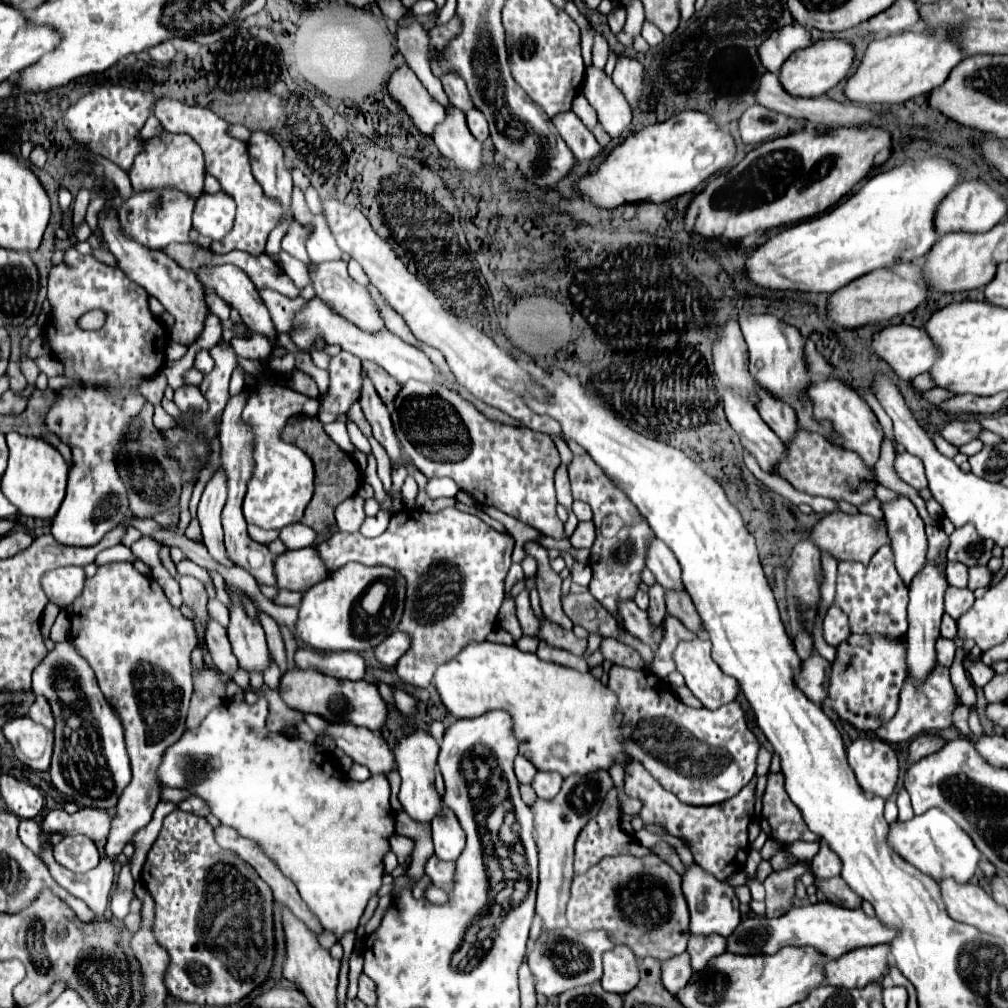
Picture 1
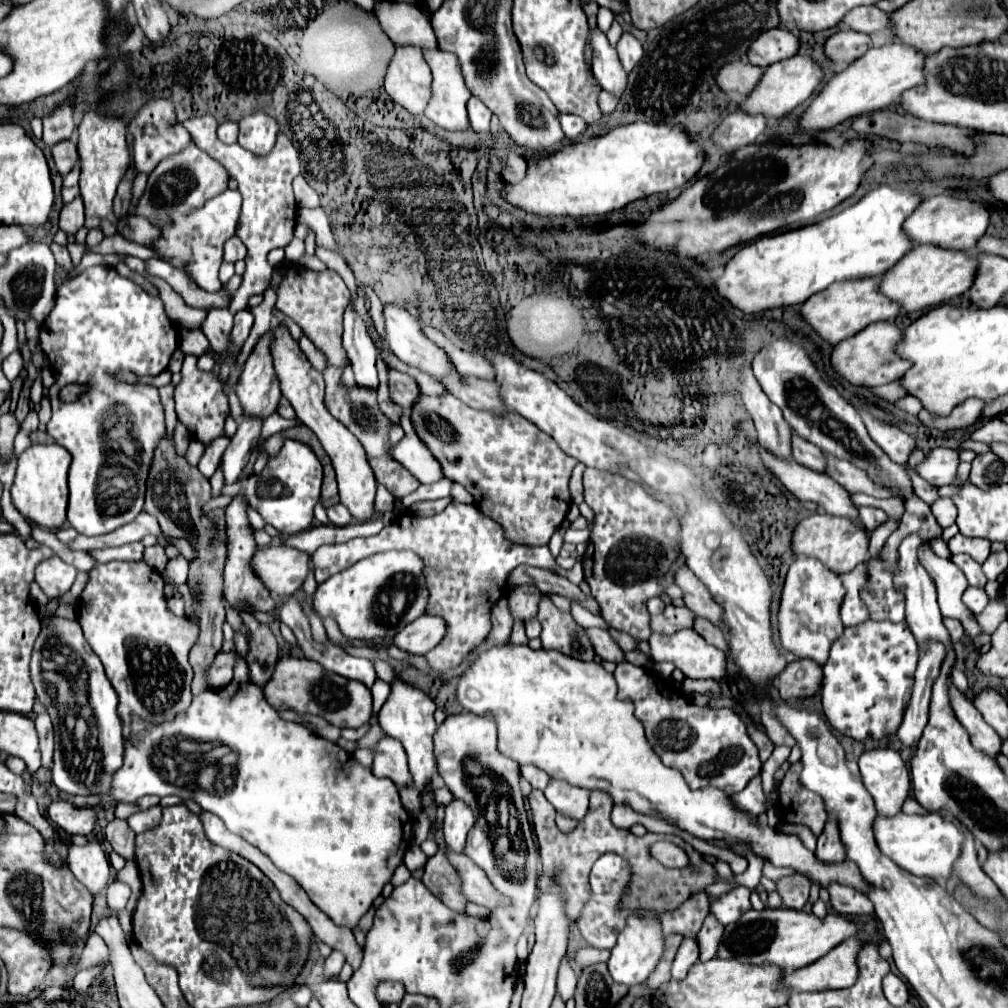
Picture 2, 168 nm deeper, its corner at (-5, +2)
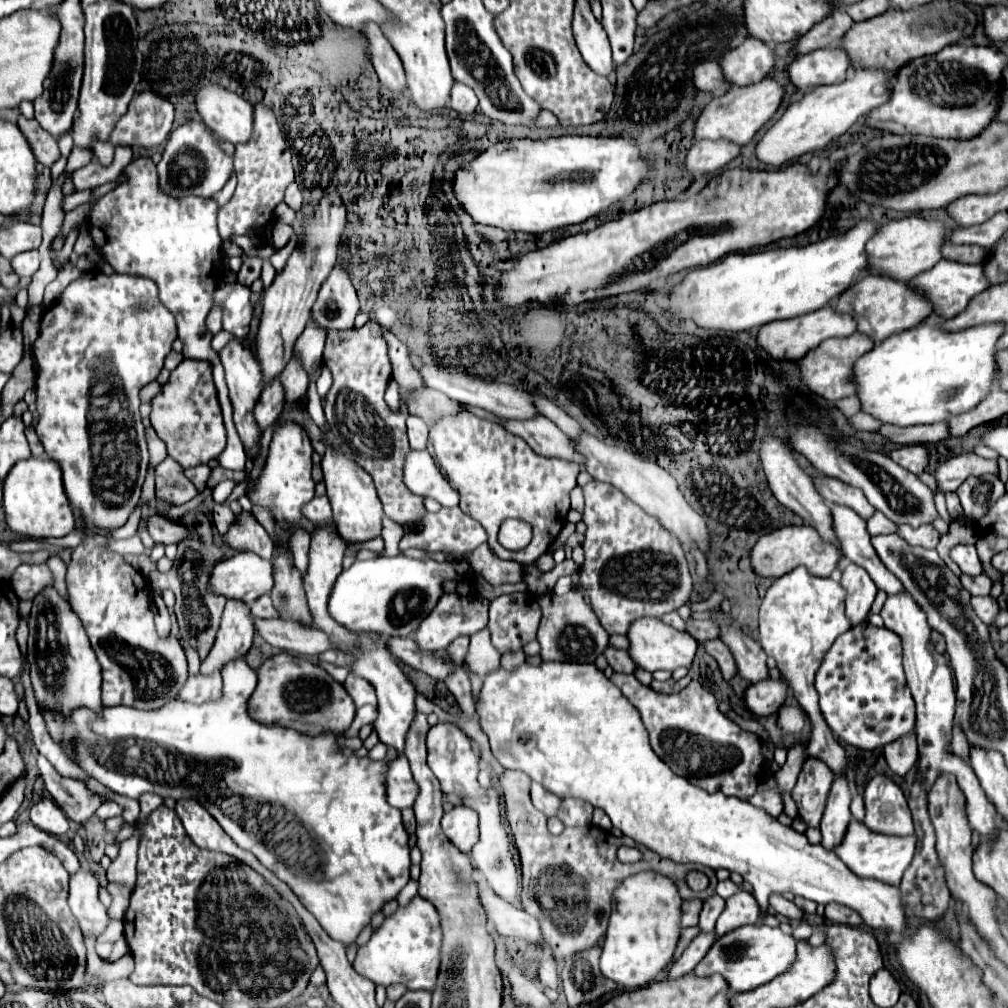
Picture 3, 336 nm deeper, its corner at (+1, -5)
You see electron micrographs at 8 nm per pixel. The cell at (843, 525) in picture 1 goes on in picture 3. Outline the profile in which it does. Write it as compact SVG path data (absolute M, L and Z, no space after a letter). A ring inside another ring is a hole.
M792 525L772 531L760 537L752 549L752 567L756 569L756 573L766 577L782 577L784 573L800 565L804 565L816 577L830 577L838 569L840 561L842 553L838 551L838 547L822 541L822 537L818 537L818 531L810 525Z

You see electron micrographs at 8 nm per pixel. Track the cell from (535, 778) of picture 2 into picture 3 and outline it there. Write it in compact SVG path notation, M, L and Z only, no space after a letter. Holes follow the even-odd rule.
M532 781L530 785L530 795L532 795L532 803L538 811L542 811L546 817L554 817L558 805L560 805L560 799L550 793L548 789L544 789L542 785L538 785L536 781Z

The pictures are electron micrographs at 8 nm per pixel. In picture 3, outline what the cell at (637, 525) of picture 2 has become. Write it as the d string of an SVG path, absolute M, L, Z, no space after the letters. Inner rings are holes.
M590 481L582 487L586 509L582 521L586 523L586 539L584 547L584 565L580 567L580 585L588 591L592 609L600 621L600 625L612 635L626 635L630 625L640 617L660 617L684 605L692 591L692 577L688 571L688 561L678 537L674 537L668 529L658 525L656 517L650 517L640 505L634 505L622 491L614 489L608 483Z

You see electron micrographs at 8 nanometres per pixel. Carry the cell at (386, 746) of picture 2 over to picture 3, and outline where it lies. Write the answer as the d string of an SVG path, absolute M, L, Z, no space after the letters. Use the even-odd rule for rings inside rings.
M398 755L392 761L388 761L386 795L388 795L388 803L396 809L406 809L414 805L414 799L418 795L418 785L412 779L412 773L404 755Z

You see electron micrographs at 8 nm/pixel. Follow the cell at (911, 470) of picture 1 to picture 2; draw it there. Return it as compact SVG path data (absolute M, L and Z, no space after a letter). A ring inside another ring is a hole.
M934 448L926 460L918 466L918 474L934 486L952 484L958 472L960 452L950 448Z

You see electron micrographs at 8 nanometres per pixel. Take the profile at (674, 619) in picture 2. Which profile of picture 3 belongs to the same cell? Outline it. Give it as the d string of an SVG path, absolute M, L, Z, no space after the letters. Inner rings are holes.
M688 619L686 621L686 633L690 633L698 643L708 641L712 637L718 637L718 629L710 621L698 621L698 619Z

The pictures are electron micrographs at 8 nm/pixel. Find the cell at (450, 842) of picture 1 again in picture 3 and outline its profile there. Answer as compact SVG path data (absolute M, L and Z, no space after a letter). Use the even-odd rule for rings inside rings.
M456 805L452 811L444 813L442 829L450 843L468 855L474 841L478 841L478 815L464 805Z

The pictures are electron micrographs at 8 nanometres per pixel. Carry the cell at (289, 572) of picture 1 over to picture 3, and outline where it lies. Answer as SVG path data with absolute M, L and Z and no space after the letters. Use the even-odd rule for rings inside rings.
M236 553L234 557L224 559L214 567L210 585L212 585L214 593L224 595L226 599L238 599L238 601L244 601L250 605L258 597L270 593L270 589L274 587L274 565L272 565L272 561L258 557L256 553Z

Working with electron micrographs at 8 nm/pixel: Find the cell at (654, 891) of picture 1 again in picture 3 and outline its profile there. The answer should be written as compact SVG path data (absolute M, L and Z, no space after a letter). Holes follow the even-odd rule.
M684 901L682 903L682 927L694 927L698 923L698 915L702 909L702 901Z

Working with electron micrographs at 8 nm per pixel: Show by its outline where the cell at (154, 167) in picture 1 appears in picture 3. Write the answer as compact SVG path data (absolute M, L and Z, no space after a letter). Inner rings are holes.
M142 91L130 101L128 113L116 123L110 139L124 143L140 143L144 149L160 147L172 133L174 107L170 101Z

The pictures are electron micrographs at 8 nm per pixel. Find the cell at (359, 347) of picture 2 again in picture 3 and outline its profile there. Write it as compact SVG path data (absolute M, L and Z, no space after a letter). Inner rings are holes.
M336 265L318 293L318 299L312 307L312 317L322 327L350 329L354 327L354 317L358 311L360 303L348 273Z

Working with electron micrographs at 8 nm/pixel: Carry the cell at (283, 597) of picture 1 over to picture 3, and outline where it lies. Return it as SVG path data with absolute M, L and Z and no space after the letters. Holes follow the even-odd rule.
M298 527L296 533L290 535L288 539L288 549L290 553L294 555L294 565L306 575L306 569L308 569L308 549L310 549L310 535Z

